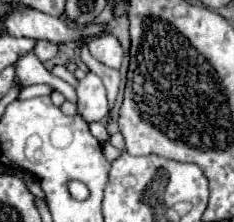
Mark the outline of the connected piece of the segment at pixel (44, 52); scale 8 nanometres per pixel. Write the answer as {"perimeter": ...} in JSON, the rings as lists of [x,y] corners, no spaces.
{"perimeter":[[[37,40],[35,48],[33,48],[33,54],[41,60],[41,62],[47,62],[49,58],[53,58],[57,54],[57,46],[55,44],[47,44],[47,40]]]}

